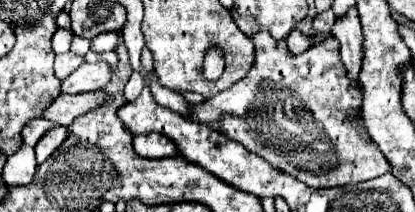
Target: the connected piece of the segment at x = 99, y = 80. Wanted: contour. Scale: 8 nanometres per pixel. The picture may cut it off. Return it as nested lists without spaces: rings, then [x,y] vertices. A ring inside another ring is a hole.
[[[106,61],[82,63],[72,75],[62,81],[62,93],[86,93],[106,87],[110,81],[110,65]]]

